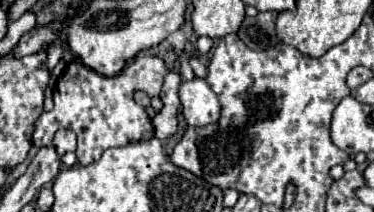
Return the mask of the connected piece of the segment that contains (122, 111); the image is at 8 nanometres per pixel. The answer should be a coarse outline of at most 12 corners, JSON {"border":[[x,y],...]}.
{"border":[[139,58],[111,78],[71,62],[33,144],[77,134],[77,158],[155,132],[133,94],[157,96],[167,68]]}

